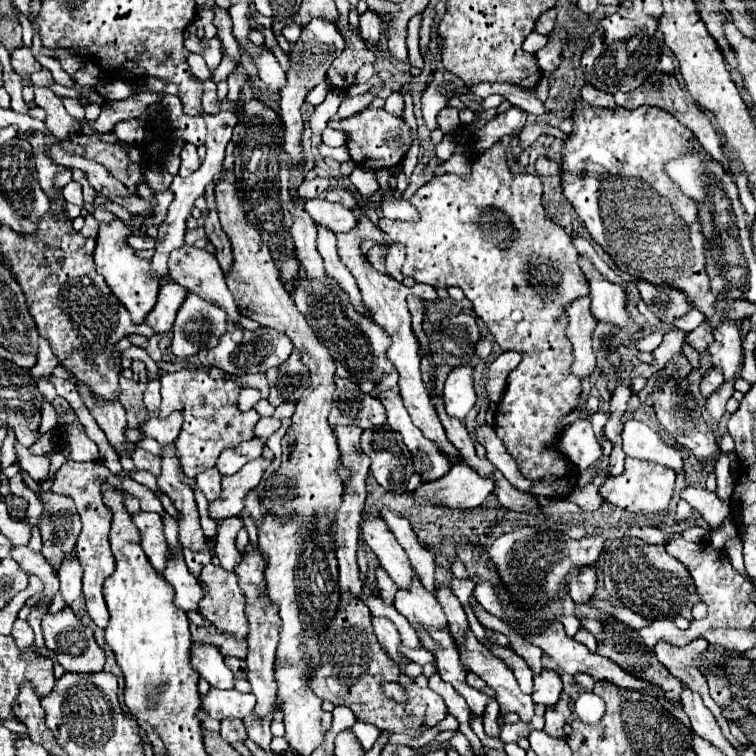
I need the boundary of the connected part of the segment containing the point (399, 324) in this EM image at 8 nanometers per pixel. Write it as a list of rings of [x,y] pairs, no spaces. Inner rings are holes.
[[[362,220],[362,226],[356,226],[354,230],[346,232],[346,234],[336,234],[336,246],[338,246],[338,256],[342,258],[342,262],[346,264],[346,268],[354,274],[356,284],[362,292],[362,300],[366,302],[366,308],[370,310],[372,318],[376,324],[380,324],[392,338],[392,346],[388,350],[388,360],[396,366],[398,374],[400,374],[400,394],[404,400],[404,406],[412,418],[412,422],[422,430],[422,434],[426,438],[430,438],[438,450],[442,450],[442,454],[446,454],[450,458],[452,464],[460,464],[460,454],[458,450],[454,450],[454,446],[450,446],[450,440],[446,438],[446,432],[442,430],[442,424],[434,412],[434,406],[430,402],[430,396],[426,392],[426,386],[422,382],[420,376],[420,358],[418,358],[418,340],[412,332],[412,320],[410,320],[410,312],[406,306],[406,296],[410,294],[410,290],[400,284],[398,280],[394,280],[388,274],[382,274],[378,270],[374,270],[374,266],[366,260],[366,254],[362,254],[360,244],[368,238],[374,236],[382,236],[382,232],[370,222],[370,220]]]

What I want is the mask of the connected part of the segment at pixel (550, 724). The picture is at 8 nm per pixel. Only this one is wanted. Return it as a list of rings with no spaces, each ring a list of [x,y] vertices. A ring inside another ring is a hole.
[[[560,700],[558,706],[552,706],[546,710],[544,718],[546,718],[546,728],[544,732],[554,736],[554,738],[562,738],[564,732],[562,732],[562,726],[568,722],[568,716],[572,714],[572,708],[570,708],[570,702],[568,700]]]

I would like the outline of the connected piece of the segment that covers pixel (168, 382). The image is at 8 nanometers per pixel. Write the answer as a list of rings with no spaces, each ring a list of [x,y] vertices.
[[[204,368],[196,370],[176,370],[164,372],[162,378],[162,404],[160,418],[168,418],[174,410],[180,410],[184,416],[182,432],[176,440],[176,454],[180,458],[182,470],[188,478],[196,478],[206,468],[214,468],[218,456],[226,448],[234,448],[244,440],[254,438],[254,426],[260,420],[260,414],[252,408],[250,412],[238,410],[238,384],[232,380],[214,380]]]

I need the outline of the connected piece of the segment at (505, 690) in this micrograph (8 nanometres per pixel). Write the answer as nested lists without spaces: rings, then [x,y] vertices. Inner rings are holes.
[[[472,632],[466,634],[466,642],[458,642],[458,652],[462,654],[462,664],[496,690],[496,700],[502,712],[516,712],[524,722],[534,716],[534,702],[520,690],[512,670],[480,644]]]

